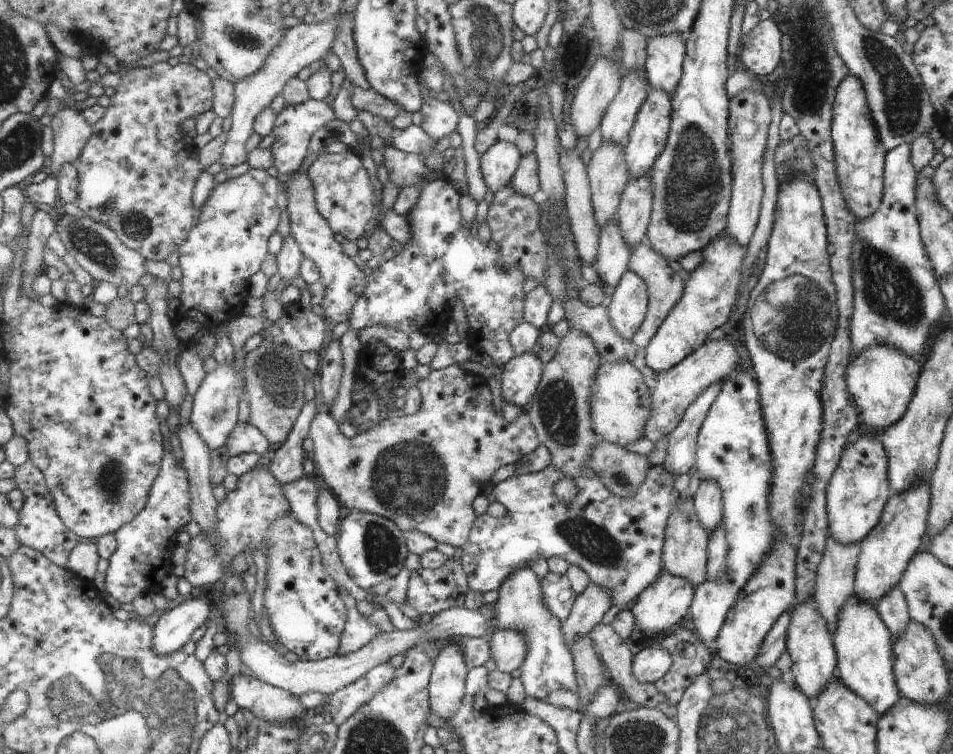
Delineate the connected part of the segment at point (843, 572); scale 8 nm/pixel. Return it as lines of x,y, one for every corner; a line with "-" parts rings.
828,532
826,544
824,544
824,552
822,552
822,562
818,564
815,571
816,580
813,594
813,600
816,602
818,614
822,616
826,623
826,628
829,629
831,635
836,629
836,622
838,622
838,614
842,610
842,606
846,604
846,600
854,595
854,583
856,574
856,563
860,552
860,543
856,544
838,544
832,534

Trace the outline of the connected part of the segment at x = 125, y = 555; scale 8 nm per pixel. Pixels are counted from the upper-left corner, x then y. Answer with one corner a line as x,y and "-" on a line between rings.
176,452
166,453
148,506
132,522
115,532
119,547
106,572
106,591
121,604
133,604
142,594
162,593
162,582
174,574
172,558
176,534
193,519
191,490
190,473
184,461
176,456

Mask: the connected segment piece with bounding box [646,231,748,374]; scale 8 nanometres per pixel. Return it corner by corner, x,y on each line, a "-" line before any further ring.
723,231
721,235
710,240
704,248
700,248
700,252
702,261
698,268
690,273
690,278
686,282
687,294
647,347
646,364
660,374
682,364
686,358
706,343
708,336
716,328
726,324
736,302
740,270
744,272
748,248
738,244
732,236
728,236

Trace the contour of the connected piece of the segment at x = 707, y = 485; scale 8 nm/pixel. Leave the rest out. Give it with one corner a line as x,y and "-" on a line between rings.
700,480
695,495
698,516
705,528
710,528
710,534
720,526
723,520
723,496
718,482

